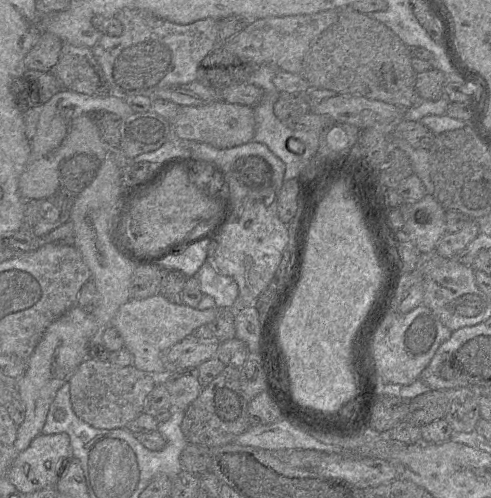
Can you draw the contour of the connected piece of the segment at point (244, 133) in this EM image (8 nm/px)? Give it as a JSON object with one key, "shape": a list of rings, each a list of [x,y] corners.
{"shape":[[[225,101],[201,106],[179,106],[178,114],[171,122],[174,134],[182,140],[202,142],[219,149],[232,148],[252,141],[255,125],[253,107]]]}

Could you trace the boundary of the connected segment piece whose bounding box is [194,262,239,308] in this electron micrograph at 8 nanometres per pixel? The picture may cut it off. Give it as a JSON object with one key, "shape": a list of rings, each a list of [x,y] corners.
{"shape":[[[205,262],[194,276],[199,280],[203,295],[211,296],[218,308],[234,308],[238,303],[239,288],[228,276],[217,272],[215,266]]]}

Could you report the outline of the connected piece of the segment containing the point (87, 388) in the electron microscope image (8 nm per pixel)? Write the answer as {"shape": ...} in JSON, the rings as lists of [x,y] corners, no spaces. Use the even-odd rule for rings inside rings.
{"shape":[[[85,359],[67,381],[74,413],[98,429],[125,428],[127,423],[143,413],[147,395],[159,380],[134,366],[120,367],[97,359]]]}

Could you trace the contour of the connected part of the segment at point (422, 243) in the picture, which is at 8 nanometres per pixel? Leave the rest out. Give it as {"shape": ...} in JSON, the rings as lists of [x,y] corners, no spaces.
{"shape":[[[429,194],[416,202],[405,202],[399,209],[405,237],[421,255],[434,253],[438,242],[446,233],[446,210]]]}

